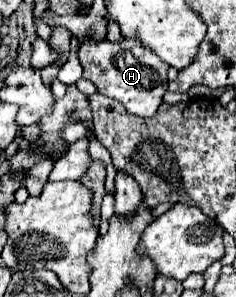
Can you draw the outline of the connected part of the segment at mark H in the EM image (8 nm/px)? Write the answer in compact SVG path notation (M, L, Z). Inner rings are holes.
M85 38L79 48L79 60L83 66L83 78L91 80L97 86L97 92L109 98L119 100L127 112L141 116L141 118L151 118L159 104L163 102L163 94L167 92L167 70L169 64L159 60L149 48L143 48L139 40L93 40Z

